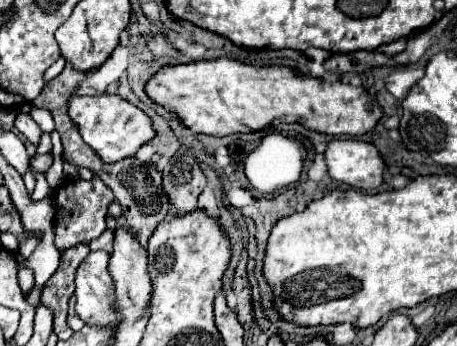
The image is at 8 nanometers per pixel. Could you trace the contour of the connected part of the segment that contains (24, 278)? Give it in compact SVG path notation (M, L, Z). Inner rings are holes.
M21 267L18 269L17 277L23 295L25 296L35 284L33 271L26 267Z

